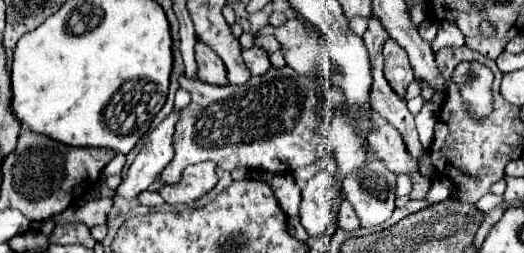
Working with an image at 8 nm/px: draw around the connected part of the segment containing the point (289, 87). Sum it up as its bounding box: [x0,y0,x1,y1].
[158,65,328,183]

